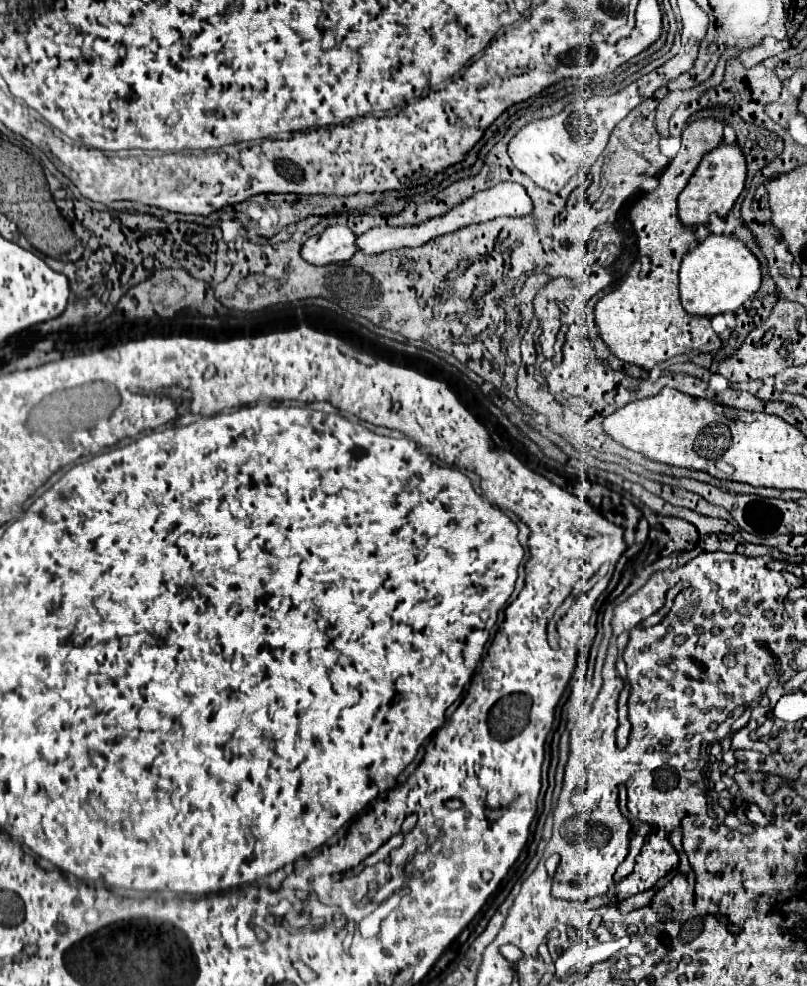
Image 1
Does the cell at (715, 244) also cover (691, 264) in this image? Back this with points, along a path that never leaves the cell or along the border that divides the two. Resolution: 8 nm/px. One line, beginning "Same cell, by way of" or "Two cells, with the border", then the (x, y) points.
Same cell, by way of (707, 260)

